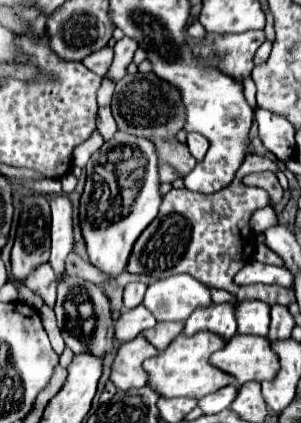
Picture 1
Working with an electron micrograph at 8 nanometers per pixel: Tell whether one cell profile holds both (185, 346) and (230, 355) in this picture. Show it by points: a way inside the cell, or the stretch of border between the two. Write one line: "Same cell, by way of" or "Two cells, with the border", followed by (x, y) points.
Two cells, with the border (227, 340), (226, 346), (216, 351), (210, 357), (210, 363), (214, 364), (214, 367), (218, 367), (218, 369), (235, 377), (235, 384)

